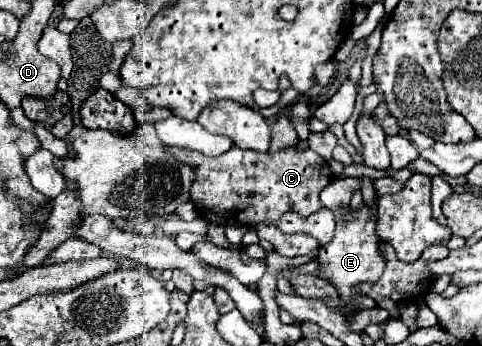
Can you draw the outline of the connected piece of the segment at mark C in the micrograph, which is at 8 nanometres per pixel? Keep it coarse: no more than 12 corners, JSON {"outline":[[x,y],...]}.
{"outline":[[315,151],[207,157],[193,167],[189,201],[213,225],[255,227],[283,257],[319,247],[275,221],[309,217],[333,173]]}

